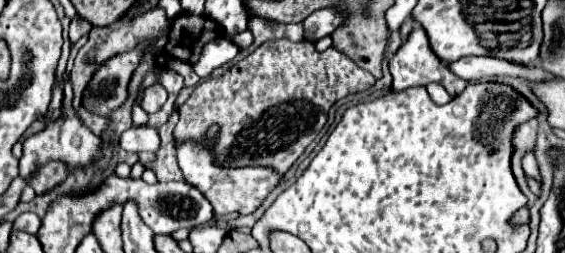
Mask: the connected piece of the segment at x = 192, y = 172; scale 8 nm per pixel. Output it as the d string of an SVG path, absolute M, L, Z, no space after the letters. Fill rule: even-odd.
M215 125L207 131L207 137L203 139L203 145L197 141L179 141L175 143L177 149L177 165L183 173L183 179L197 187L213 205L213 213L215 217L209 223L203 223L195 229L201 227L213 227L217 223L217 217L229 215L229 213L239 213L239 215L249 215L253 213L257 207L261 207L261 203L267 199L267 195L281 183L283 175L275 173L275 169L271 167L217 167L215 159L213 159L213 147L217 141L217 133L219 129L215 129Z

